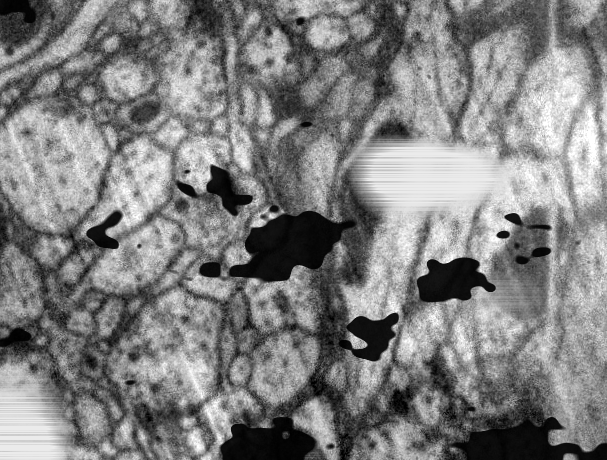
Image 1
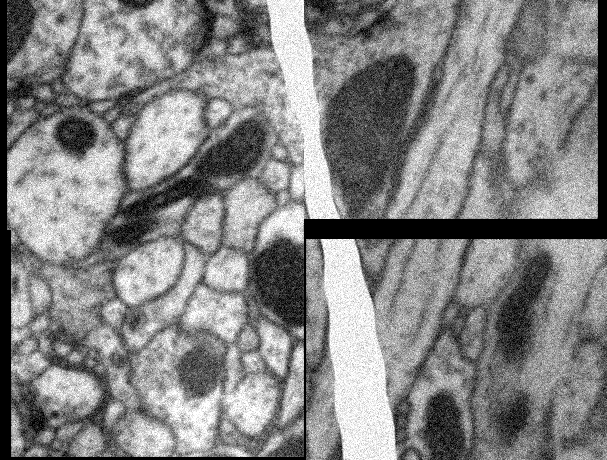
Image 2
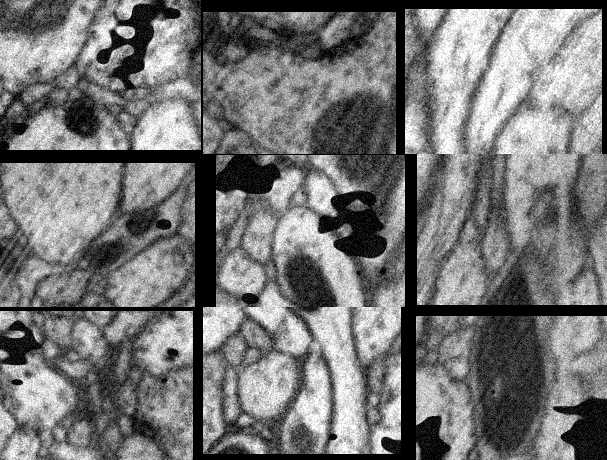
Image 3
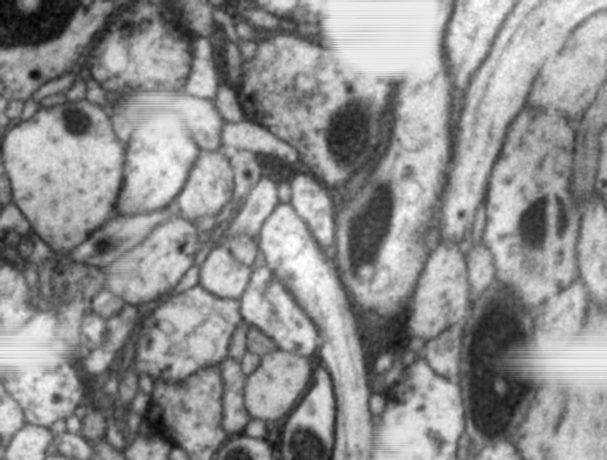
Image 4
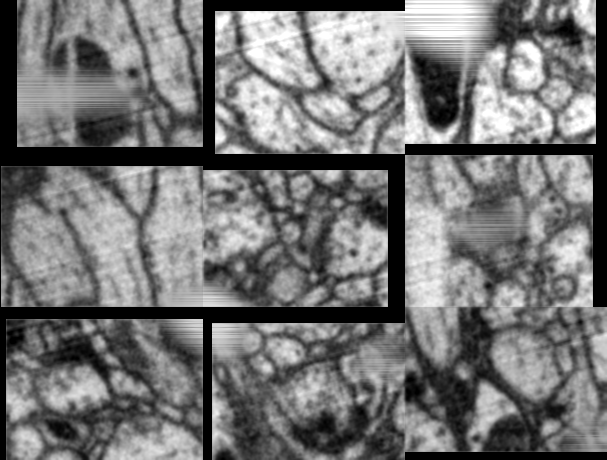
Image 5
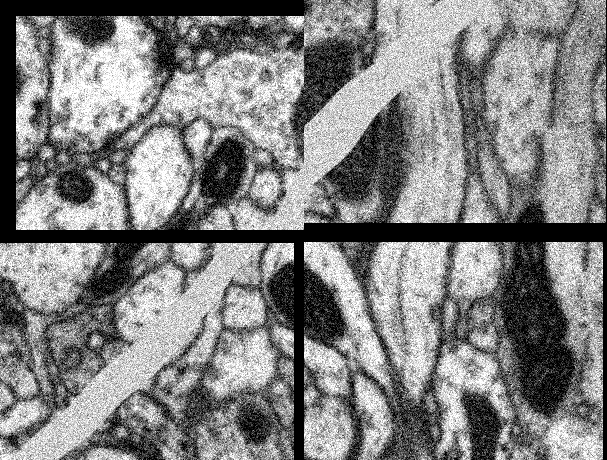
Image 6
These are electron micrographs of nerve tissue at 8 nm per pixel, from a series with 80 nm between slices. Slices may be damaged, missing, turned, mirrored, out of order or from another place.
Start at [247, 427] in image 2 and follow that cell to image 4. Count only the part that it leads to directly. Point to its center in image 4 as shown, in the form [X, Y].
[272, 389]

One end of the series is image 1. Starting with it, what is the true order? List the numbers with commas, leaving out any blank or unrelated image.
1, 5, 4, 3, 6, 2

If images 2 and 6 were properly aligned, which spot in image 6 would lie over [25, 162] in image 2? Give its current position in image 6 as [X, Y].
[40, 225]

